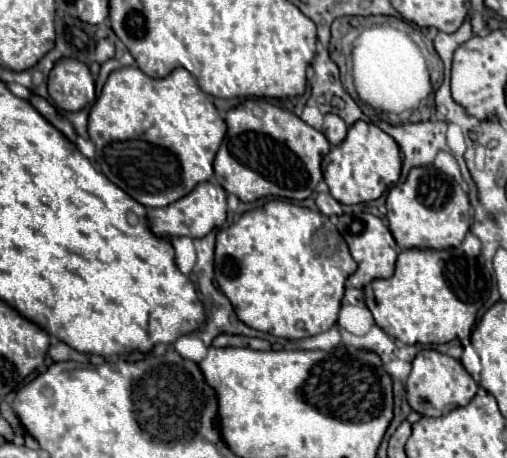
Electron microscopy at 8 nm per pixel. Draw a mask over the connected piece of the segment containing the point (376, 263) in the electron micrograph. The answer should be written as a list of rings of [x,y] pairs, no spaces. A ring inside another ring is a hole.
[[[359,212],[359,214],[341,214],[337,218],[333,218],[337,230],[341,232],[341,236],[345,238],[349,252],[353,256],[353,260],[357,262],[357,272],[353,276],[349,276],[345,282],[346,288],[362,289],[371,280],[377,278],[389,278],[395,270],[395,260],[399,254],[399,246],[391,234],[391,230],[385,226],[385,222],[369,212]],[[351,222],[351,226],[349,226]]]

